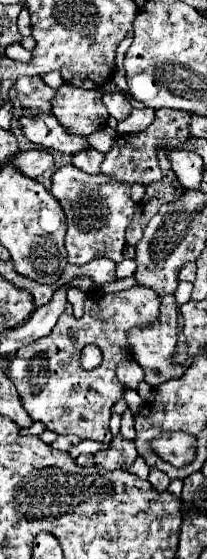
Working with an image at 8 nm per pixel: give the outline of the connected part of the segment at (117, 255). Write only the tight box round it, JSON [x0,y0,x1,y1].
[51,164,135,266]

